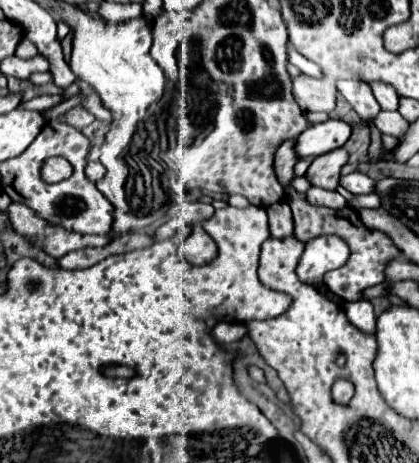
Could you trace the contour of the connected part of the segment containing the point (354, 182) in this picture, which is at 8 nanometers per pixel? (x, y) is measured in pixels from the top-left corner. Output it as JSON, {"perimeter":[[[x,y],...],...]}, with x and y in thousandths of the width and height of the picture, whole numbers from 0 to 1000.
{"perimeter":[[[833,374],[823,382],[814,382],[814,400],[838,413],[842,421],[866,421],[866,417],[890,417],[890,400],[895,391],[885,382],[876,382],[871,374]]]}

